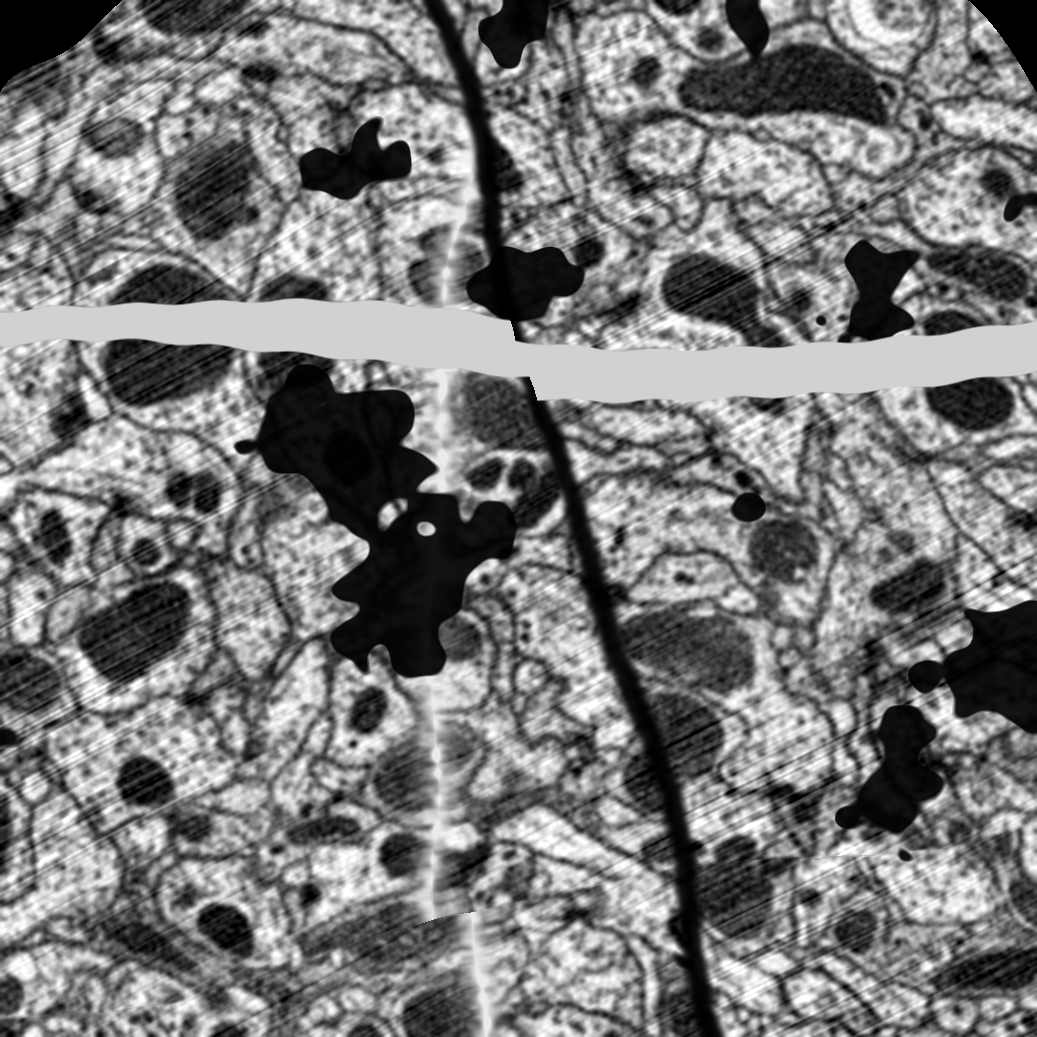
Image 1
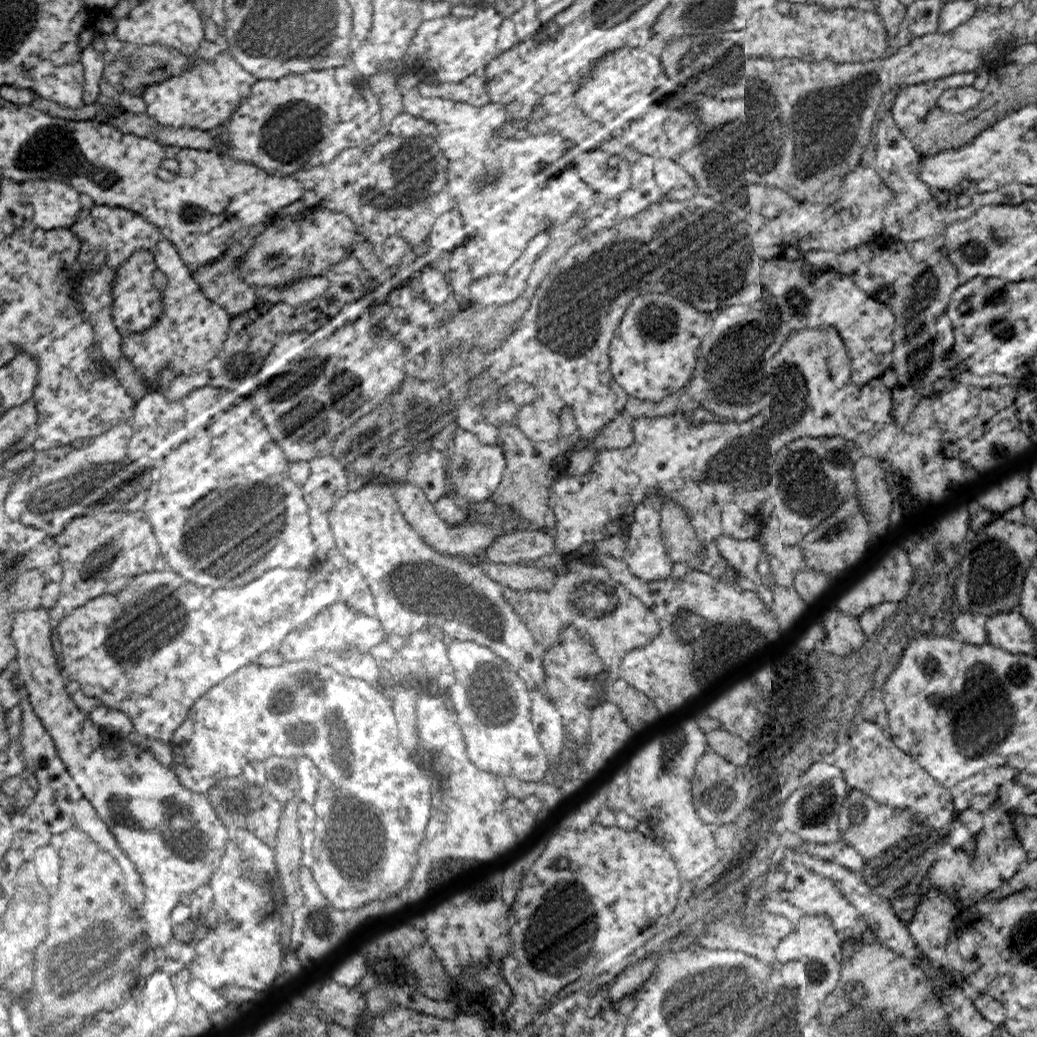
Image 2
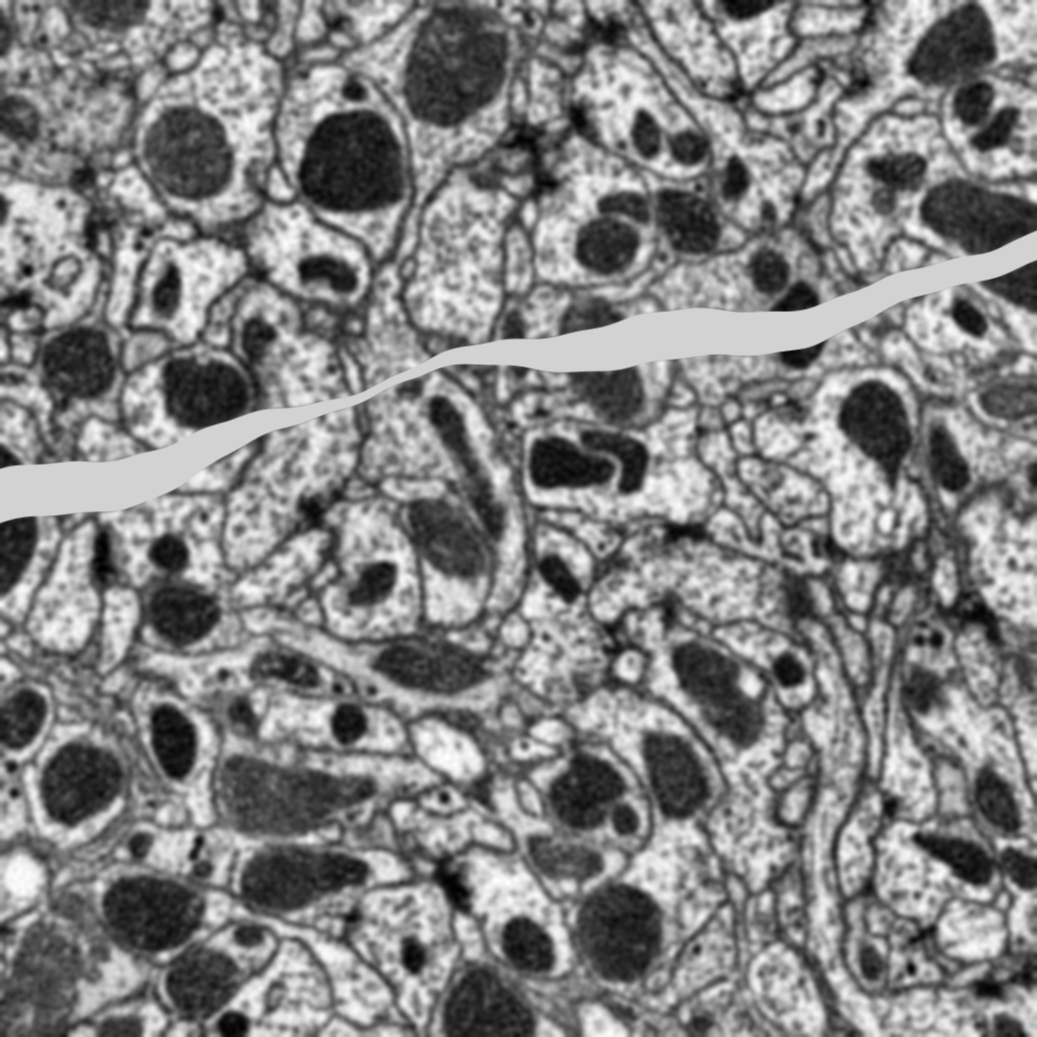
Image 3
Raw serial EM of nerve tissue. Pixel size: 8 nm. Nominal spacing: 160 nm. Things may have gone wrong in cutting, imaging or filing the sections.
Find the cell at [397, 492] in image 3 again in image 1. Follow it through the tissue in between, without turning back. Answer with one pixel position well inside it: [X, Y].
[479, 572]

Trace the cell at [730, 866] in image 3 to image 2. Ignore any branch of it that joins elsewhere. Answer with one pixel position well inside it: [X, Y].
[745, 363]

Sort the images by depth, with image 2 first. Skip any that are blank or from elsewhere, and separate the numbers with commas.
2, 1, 3

